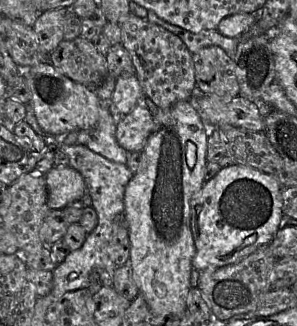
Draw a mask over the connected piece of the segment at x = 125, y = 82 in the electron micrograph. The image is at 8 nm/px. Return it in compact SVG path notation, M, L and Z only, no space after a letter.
M122 74L116 79L113 95L108 102L112 114L123 117L142 102L143 89L136 74Z

